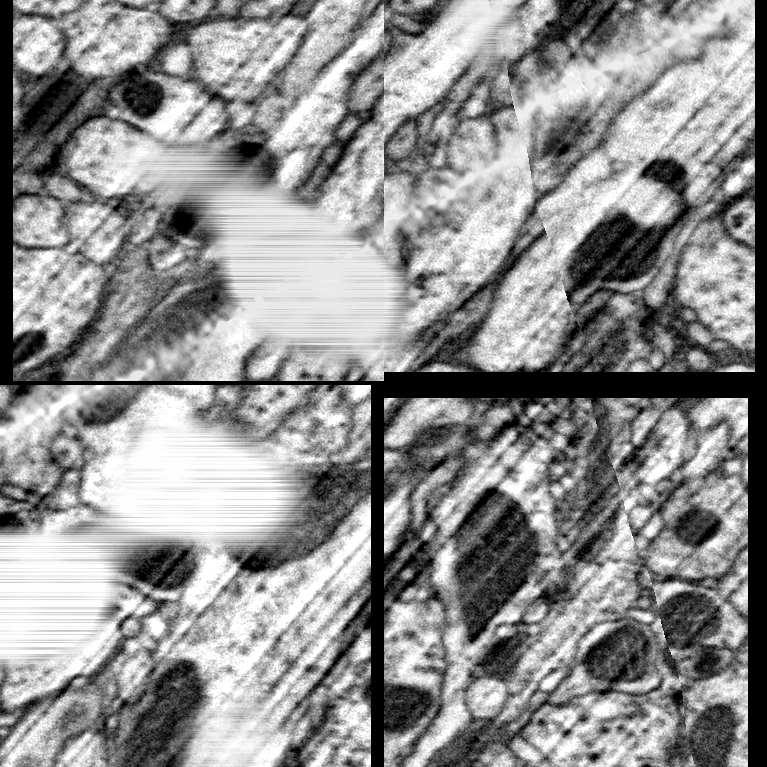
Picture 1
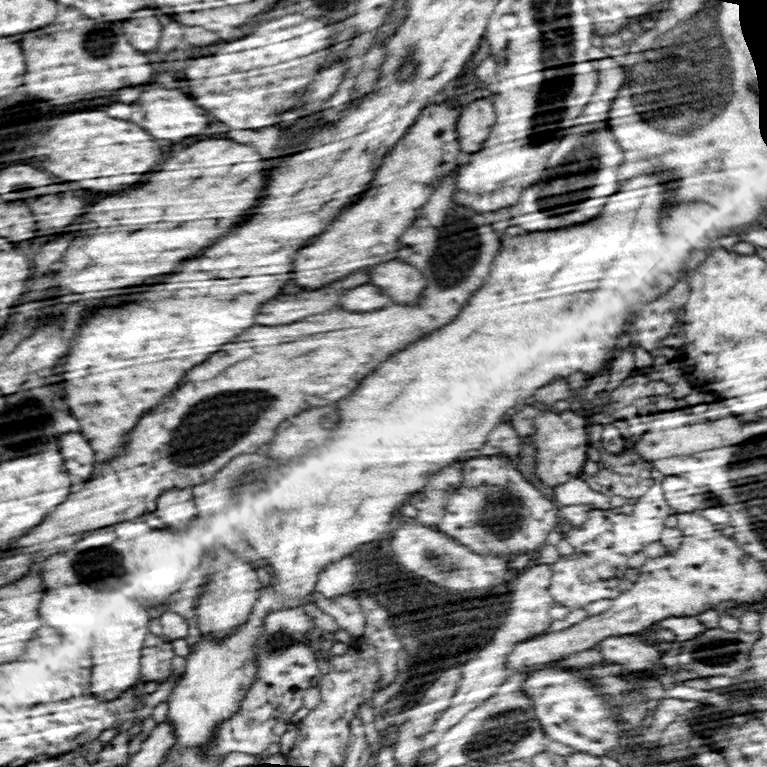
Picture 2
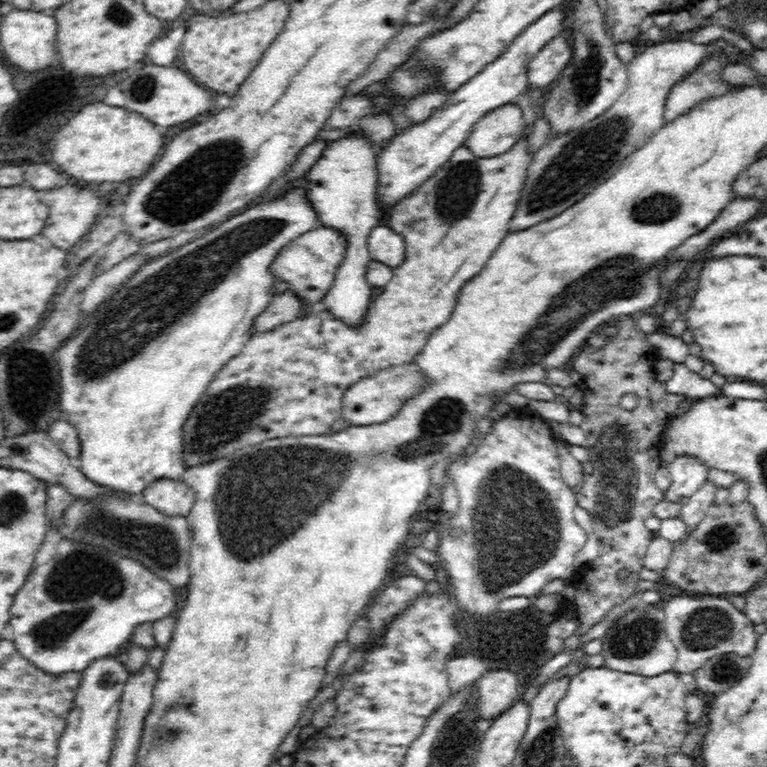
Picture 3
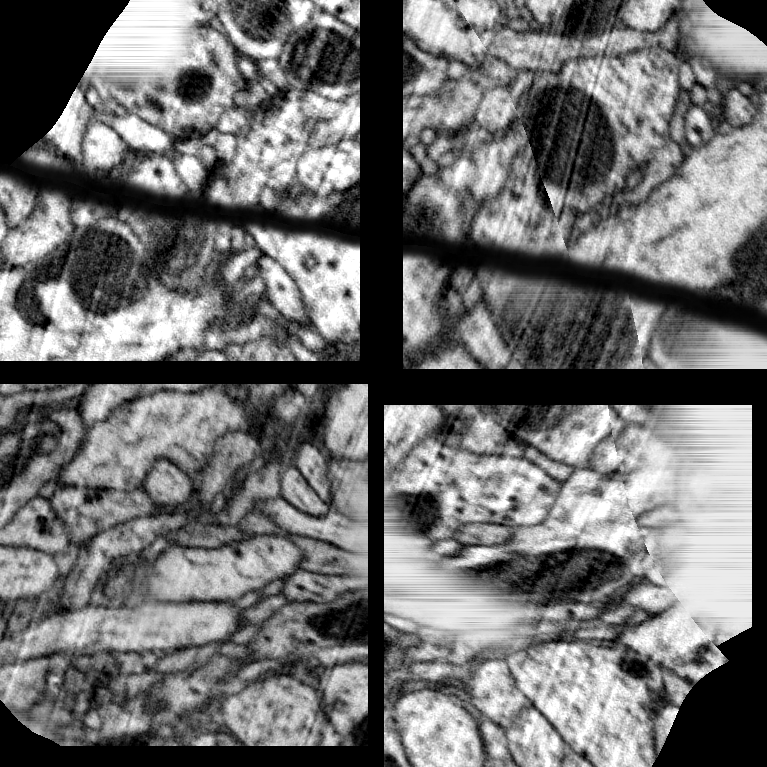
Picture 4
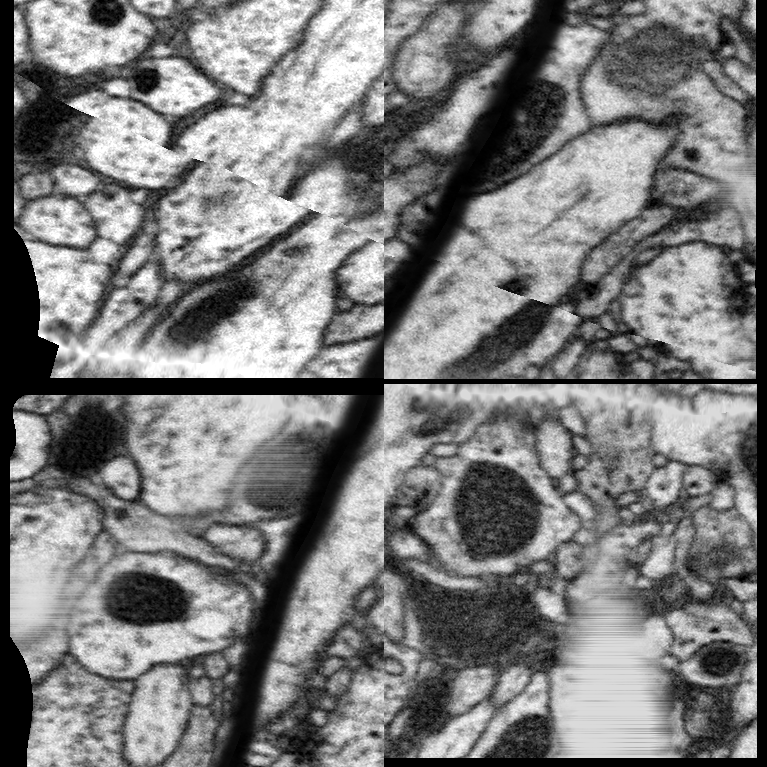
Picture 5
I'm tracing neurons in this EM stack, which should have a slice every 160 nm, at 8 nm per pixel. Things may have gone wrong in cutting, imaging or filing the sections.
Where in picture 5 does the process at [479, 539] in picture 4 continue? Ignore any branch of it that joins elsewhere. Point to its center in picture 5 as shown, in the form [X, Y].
[364, 320]

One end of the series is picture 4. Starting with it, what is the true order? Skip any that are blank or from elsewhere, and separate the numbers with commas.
4, 1, 3, 5, 2

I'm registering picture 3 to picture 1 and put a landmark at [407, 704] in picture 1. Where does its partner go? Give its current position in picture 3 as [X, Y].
[424, 688]

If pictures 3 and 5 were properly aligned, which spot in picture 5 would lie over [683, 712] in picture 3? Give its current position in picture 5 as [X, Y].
[680, 703]

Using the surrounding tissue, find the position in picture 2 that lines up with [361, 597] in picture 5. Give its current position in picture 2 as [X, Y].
[351, 574]

